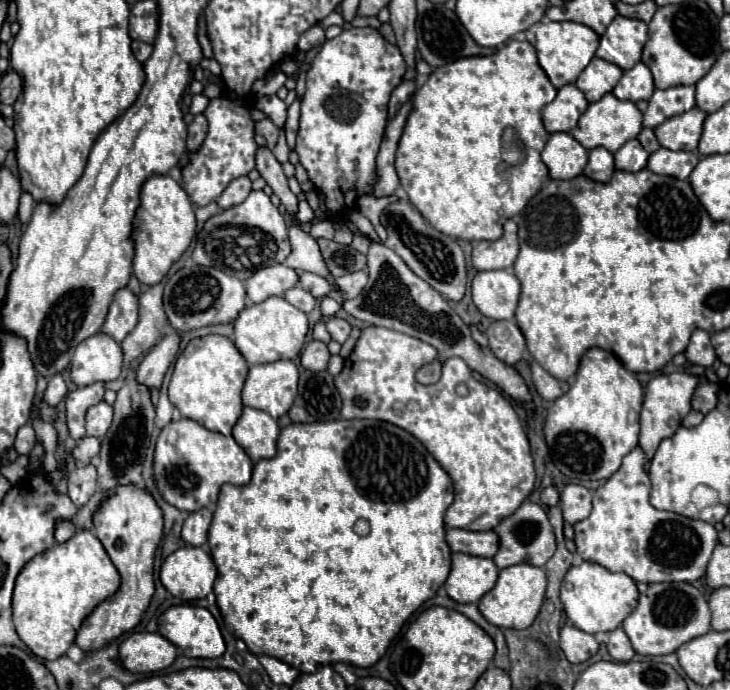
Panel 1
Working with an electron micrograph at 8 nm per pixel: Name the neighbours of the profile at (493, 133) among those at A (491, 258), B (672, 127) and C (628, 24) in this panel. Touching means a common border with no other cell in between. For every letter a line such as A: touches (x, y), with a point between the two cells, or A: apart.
A: touches (498, 237)
B: apart
C: apart

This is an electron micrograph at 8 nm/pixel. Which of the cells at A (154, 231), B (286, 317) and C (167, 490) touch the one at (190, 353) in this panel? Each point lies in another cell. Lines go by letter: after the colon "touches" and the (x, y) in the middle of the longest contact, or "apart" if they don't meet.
A: apart
B: touches (238, 351)
C: touches (206, 427)

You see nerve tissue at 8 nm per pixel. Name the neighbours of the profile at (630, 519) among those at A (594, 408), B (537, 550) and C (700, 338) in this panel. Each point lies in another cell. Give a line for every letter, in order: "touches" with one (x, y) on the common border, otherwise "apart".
A: touches (621, 462)
B: apart
C: apart

